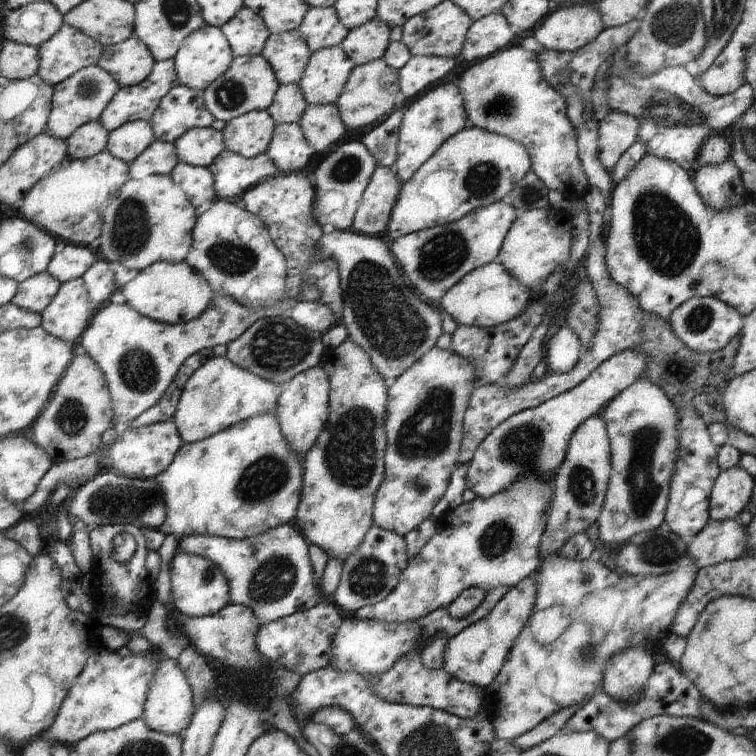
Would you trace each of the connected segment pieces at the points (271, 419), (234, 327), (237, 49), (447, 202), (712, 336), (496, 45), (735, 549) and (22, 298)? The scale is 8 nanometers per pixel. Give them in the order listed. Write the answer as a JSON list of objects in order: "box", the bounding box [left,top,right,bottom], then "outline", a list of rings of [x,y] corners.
[{"box":[153,412,303,541],"outline":[[[268,412],[238,422],[200,442],[184,443],[172,465],[153,480],[160,486],[166,504],[166,518],[158,528],[165,536],[174,536],[178,541],[189,535],[244,540],[294,523],[303,484],[303,459],[286,442],[275,412]]]},{"box":[77,292,297,428],"outline":[[[216,292],[212,297],[212,302],[210,302],[210,308],[204,314],[200,314],[200,318],[172,326],[170,324],[162,324],[162,322],[154,322],[154,320],[138,314],[127,303],[118,305],[106,302],[103,306],[98,307],[90,325],[84,330],[77,344],[86,349],[88,356],[96,362],[100,372],[104,374],[107,388],[112,398],[115,415],[113,425],[121,428],[164,399],[166,390],[179,377],[184,362],[196,352],[212,350],[218,345],[228,345],[244,334],[260,318],[282,315],[284,310],[288,310],[288,308],[292,308],[296,304],[297,299],[290,299],[278,302],[276,306],[252,310],[252,308],[247,306],[240,306],[236,300],[232,300],[223,292]]]},{"box":[221,5,270,57],"outline":[[[245,5],[221,30],[234,57],[260,56],[270,37],[262,18]]]},{"box":[387,125,531,240],"outline":[[[469,125],[448,138],[408,182],[402,183],[387,233],[396,240],[429,227],[457,222],[474,210],[503,201],[531,168],[522,144]]]},{"box":[668,297,743,353],"outline":[[[693,297],[673,310],[668,321],[671,332],[690,350],[698,353],[714,353],[722,350],[743,326],[743,316],[732,306],[713,297]]]},{"box":[460,13,517,62],"outline":[[[493,13],[473,21],[466,34],[460,60],[472,62],[478,58],[493,56],[510,46],[517,33],[501,13]]]},{"box":[688,518,748,569],"outline":[[[735,518],[710,520],[707,526],[688,546],[688,556],[698,569],[727,561],[736,561],[745,556],[748,532],[746,526]]]},{"box":[12,272,61,315],"outline":[[[47,272],[33,275],[18,283],[18,291],[12,298],[12,304],[42,315],[48,304],[52,302],[52,298],[58,293],[60,286],[61,283]]]}]

